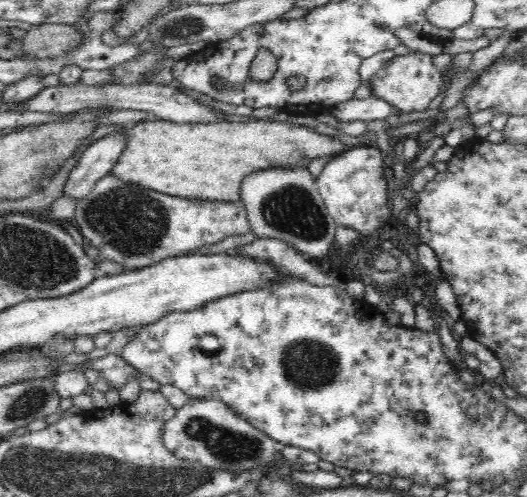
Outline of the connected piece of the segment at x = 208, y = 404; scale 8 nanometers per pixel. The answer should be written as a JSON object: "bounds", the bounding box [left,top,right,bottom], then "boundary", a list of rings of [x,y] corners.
{"bounds":[161,398,284,472],"boundary":[[[191,398],[180,406],[161,429],[161,440],[178,459],[197,461],[208,469],[250,472],[250,469],[274,463],[284,445],[268,437],[244,418],[235,414],[222,400]]]}

